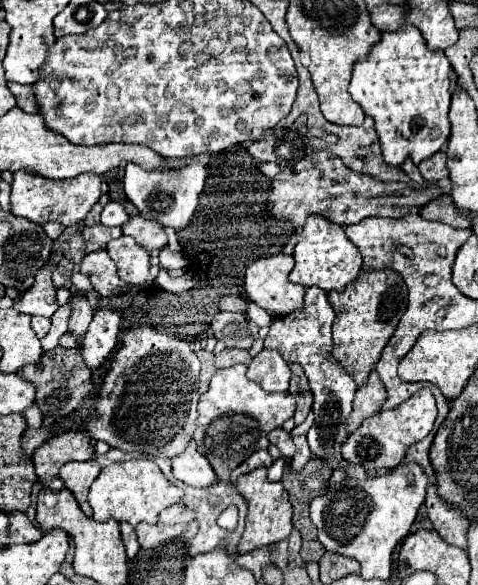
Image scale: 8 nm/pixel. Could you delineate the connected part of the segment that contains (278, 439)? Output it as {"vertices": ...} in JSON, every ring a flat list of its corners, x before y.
{"vertices":[[283,428,271,430,271,432,267,434,267,438,269,438,271,444,275,444,275,446,281,450,281,454,283,454,285,458,291,458,291,454,295,454,295,444,293,444,289,432,285,432]]}

